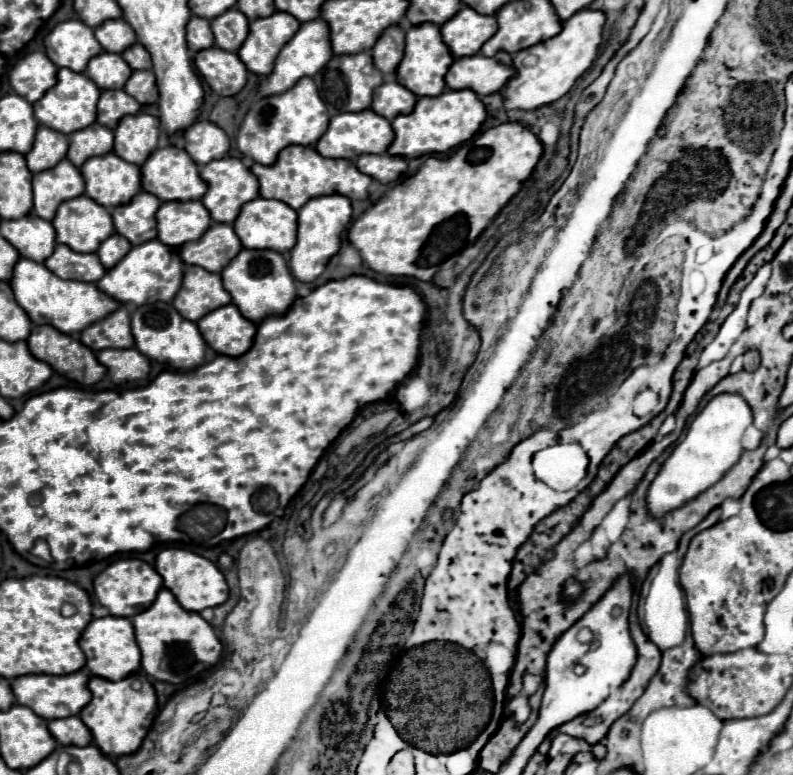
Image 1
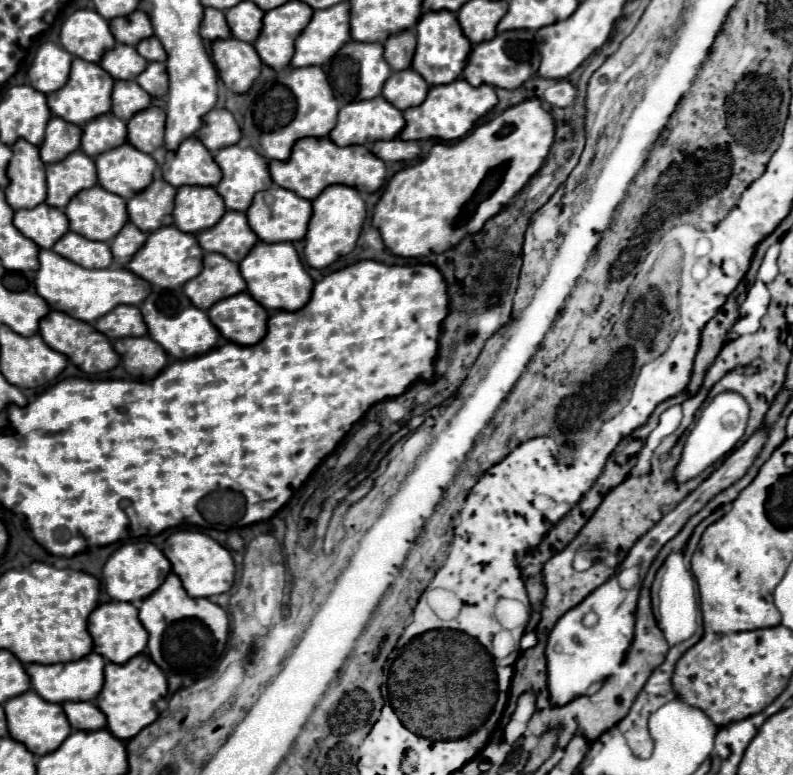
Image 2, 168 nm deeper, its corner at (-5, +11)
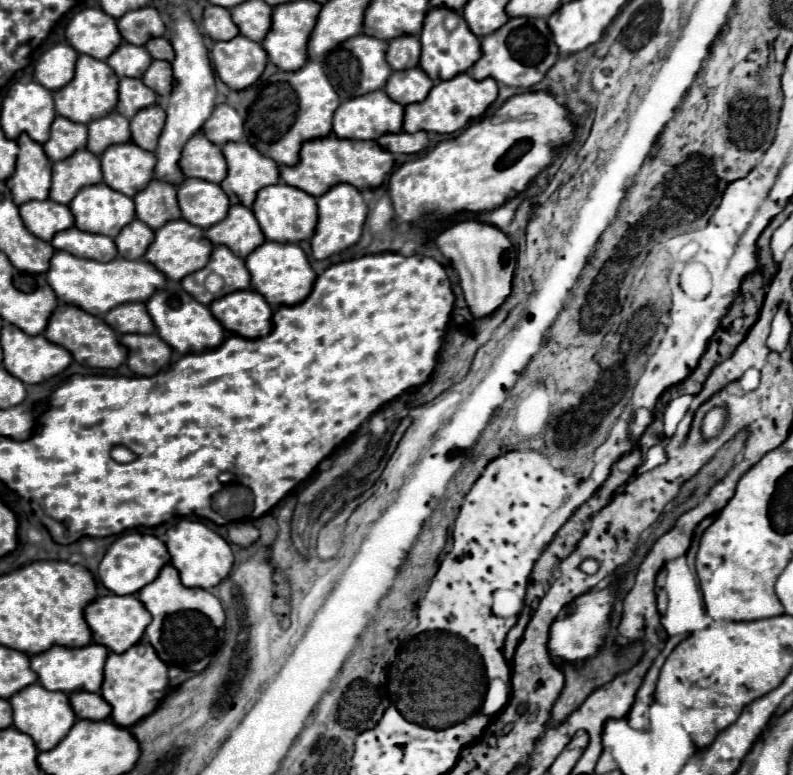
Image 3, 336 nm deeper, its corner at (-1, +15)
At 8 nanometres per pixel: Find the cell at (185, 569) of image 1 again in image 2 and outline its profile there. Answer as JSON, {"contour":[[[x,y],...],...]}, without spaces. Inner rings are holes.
{"contour":[[[175,532],[165,540],[165,548],[163,548],[167,560],[173,566],[173,572],[181,578],[183,588],[187,590],[187,594],[191,598],[209,598],[215,594],[223,594],[229,592],[235,580],[235,564],[231,554],[227,552],[227,548],[223,548],[221,544],[217,544],[213,538],[209,538],[207,534],[201,532]]]}

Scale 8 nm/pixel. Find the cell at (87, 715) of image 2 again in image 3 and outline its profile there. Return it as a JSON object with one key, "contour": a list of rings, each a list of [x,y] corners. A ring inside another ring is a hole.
{"contour":[[[73,692],[71,694],[71,706],[77,714],[77,718],[87,718],[87,720],[105,720],[111,714],[109,702],[95,692]]]}

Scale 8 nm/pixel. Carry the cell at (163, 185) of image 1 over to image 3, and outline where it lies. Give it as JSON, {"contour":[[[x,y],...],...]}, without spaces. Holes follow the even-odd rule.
{"contour":[[[201,132],[185,144],[179,164],[187,178],[201,178],[219,184],[227,176],[227,162],[221,146],[209,142]]]}

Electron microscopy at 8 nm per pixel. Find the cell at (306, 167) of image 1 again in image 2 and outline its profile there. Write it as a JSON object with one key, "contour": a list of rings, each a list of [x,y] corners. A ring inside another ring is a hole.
{"contour":[[[301,138],[295,142],[289,160],[269,162],[271,180],[287,190],[293,190],[301,198],[313,200],[319,192],[331,184],[347,184],[355,190],[377,192],[385,180],[385,162],[371,156],[367,146],[337,146],[329,138]]]}

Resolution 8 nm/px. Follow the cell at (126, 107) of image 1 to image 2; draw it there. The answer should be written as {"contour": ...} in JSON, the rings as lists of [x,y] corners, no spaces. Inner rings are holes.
{"contour":[[[117,80],[113,86],[113,106],[111,112],[119,116],[123,122],[127,122],[135,112],[147,108],[151,102],[151,96],[139,88],[133,80]]]}

